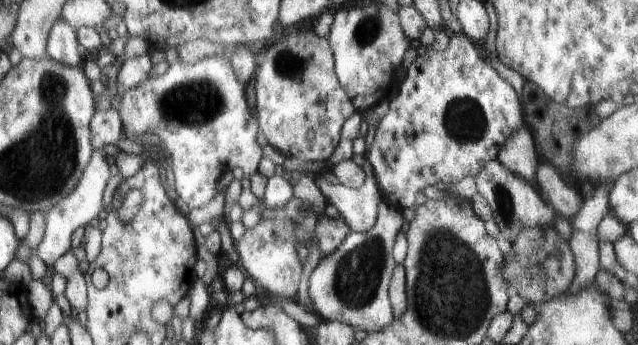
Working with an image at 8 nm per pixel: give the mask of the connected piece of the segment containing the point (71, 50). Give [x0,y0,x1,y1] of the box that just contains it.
[49,17,84,67]

